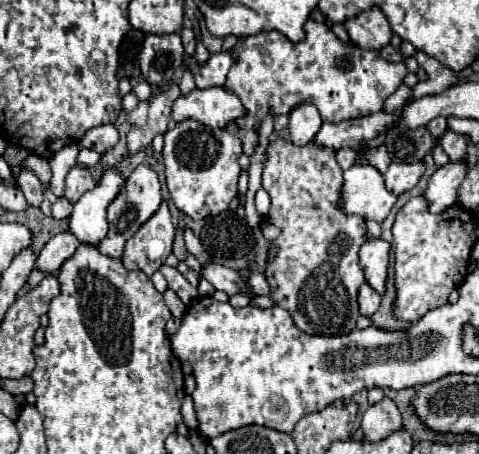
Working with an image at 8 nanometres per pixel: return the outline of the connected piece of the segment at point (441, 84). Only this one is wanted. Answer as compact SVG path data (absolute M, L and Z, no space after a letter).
M417 51L415 53L415 59L417 59L419 67L423 67L425 73L427 73L427 79L425 81L419 81L413 87L413 97L415 99L425 97L425 95L443 93L445 89L449 89L449 87L453 87L453 85L457 85L461 81L461 77L455 71L445 69L445 65L441 65L435 57L429 57L423 51Z

